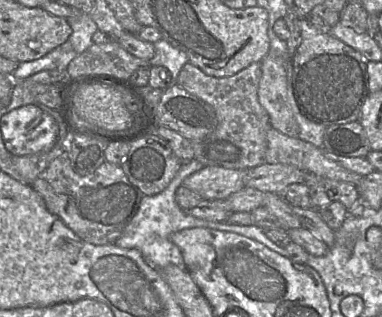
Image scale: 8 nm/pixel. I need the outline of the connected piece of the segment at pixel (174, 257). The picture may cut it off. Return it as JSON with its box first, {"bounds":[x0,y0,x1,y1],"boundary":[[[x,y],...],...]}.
{"bounds":[115,159,288,268],"boundary":[[[195,159],[189,163],[183,163],[175,177],[162,192],[153,196],[144,195],[140,201],[137,213],[124,228],[121,236],[116,240],[115,245],[124,249],[139,250],[145,261],[154,268],[163,268],[167,265],[175,265],[179,268],[185,268],[181,250],[170,240],[171,234],[187,228],[206,227],[243,235],[260,242],[281,256],[288,257],[287,250],[268,239],[264,233],[264,230],[260,227],[255,225],[242,226],[227,222],[202,220],[186,213],[177,205],[175,201],[177,189],[182,185],[182,182],[187,176],[201,170],[203,167],[203,164]]]}

